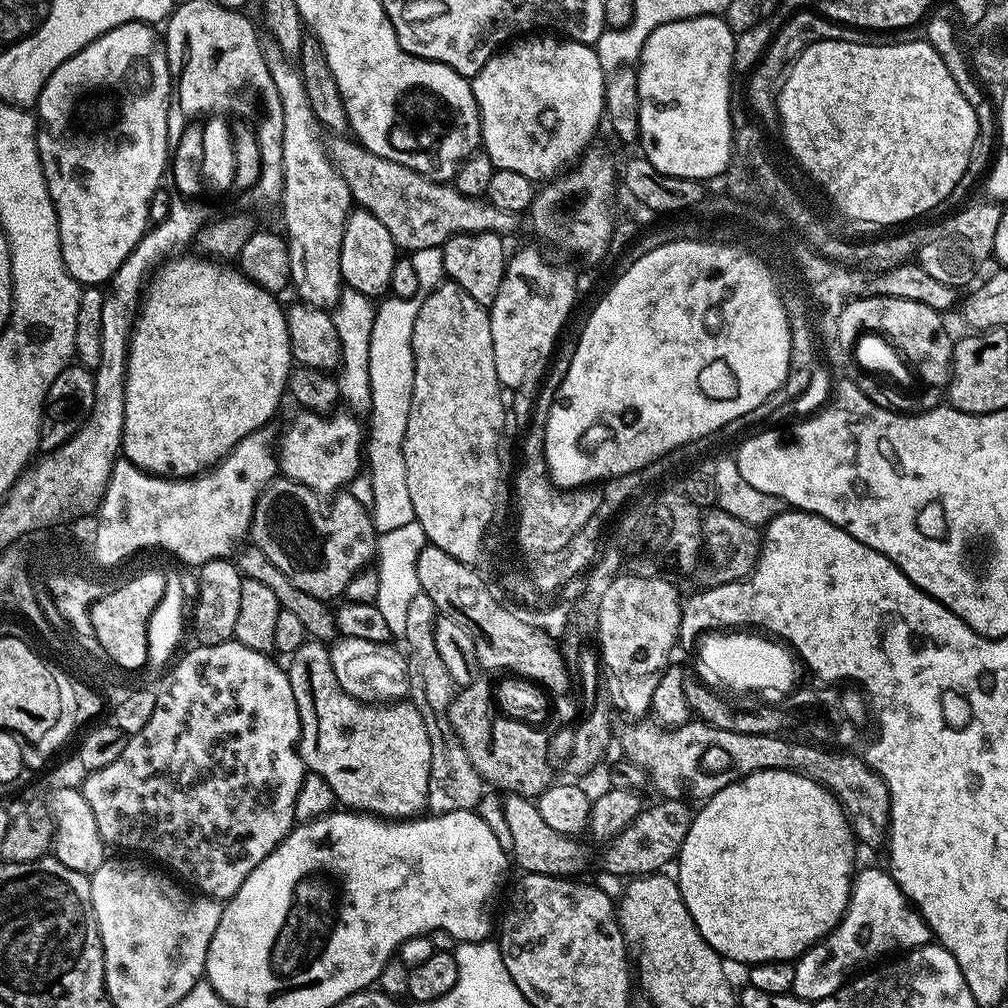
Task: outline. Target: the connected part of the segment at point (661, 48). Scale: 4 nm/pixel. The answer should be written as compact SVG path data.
M723 15L714 16L695 16L685 20L675 20L666 22L646 38L638 57L638 67L636 68L636 77L638 78L638 118L640 119L640 138L639 147L644 147L642 156L649 160L655 168L662 174L670 174L674 178L686 178L687 180L698 180L708 182L711 176L716 178L723 177L724 171L728 168L728 159L732 157L732 130L731 130L731 98L734 91L732 78L734 71L732 63L734 62L734 48L737 33L733 32L727 19Z

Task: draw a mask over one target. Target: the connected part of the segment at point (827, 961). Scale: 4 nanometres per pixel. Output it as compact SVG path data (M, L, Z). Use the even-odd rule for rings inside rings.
M883 867L862 868L853 875L852 893L838 926L834 926L830 934L823 936L812 948L807 948L795 961L791 992L798 998L813 1002L826 998L845 987L846 981L857 970L893 954L911 952L913 948L920 948L933 939L928 923L920 916L916 905L908 901L908 896L902 894L891 872Z

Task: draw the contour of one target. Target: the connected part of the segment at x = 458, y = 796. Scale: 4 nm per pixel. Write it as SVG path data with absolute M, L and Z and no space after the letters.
M432 700L419 701L418 707L430 734L430 786L427 811L432 814L450 814L454 810L476 810L486 793L486 785L474 770L458 734L448 717L448 704L435 704Z

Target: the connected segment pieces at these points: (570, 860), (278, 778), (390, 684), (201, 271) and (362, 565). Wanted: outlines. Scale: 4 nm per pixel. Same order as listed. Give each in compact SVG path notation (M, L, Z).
M508 794L503 797L506 823L510 826L511 840L514 841L511 859L525 873L533 872L543 876L561 878L575 877L575 872L584 868L584 848L576 836L558 833L542 818L537 805L527 796Z
M234 638L220 645L201 644L193 647L163 673L164 681L161 682L160 688L155 689L156 701L154 714L150 714L150 722L146 722L142 730L129 735L126 750L122 750L122 754L115 762L110 762L110 766L102 766L102 770L94 770L83 777L85 780L84 784L82 783L82 791L86 802L90 802L90 810L94 810L98 834L102 834L109 849L133 848L136 852L149 852L154 859L161 860L156 862L175 873L181 881L189 880L190 883L200 887L197 889L203 895L226 902L240 889L242 882L246 882L246 878L255 870L258 862L262 862L266 854L274 851L296 824L294 802L298 798L298 790L302 786L306 771L298 747L300 743L298 702L294 702L294 690L290 686L287 671L281 665L279 668L271 660L273 657L269 653L250 650L250 646L242 646Z
M339 637L329 649L331 665L339 685L351 697L365 704L395 703L410 692L411 676L407 657L391 643L367 642L362 638Z
M180 256L169 258L160 265L152 274L151 280L148 282L147 288L140 301L140 311L136 314L136 323L132 326L132 337L128 343L128 373L126 374L126 422L124 423L124 442L122 445L123 455L134 466L138 466L142 471L148 473L149 476L167 476L169 478L187 478L190 476L199 476L200 473L208 471L214 464L220 463L224 459L224 455L229 452L235 444L242 442L242 438L246 438L246 434L250 434L254 430L265 427L269 423L268 420L280 408L280 399L286 396L289 377L294 371L294 361L292 359L292 347L290 346L290 336L288 334L288 318L286 315L285 305L279 304L277 297L273 293L262 290L262 286L258 286L253 280L244 275L239 267L229 266L227 263L221 262L215 258L203 258L199 260L196 256Z
M277 478L264 487L254 506L251 543L294 582L298 589L306 591L322 601L332 602L335 596L343 597L347 584L361 569L367 569L377 555L378 533L372 521L371 511L362 508L357 499L347 494L321 498L317 492L293 480Z

